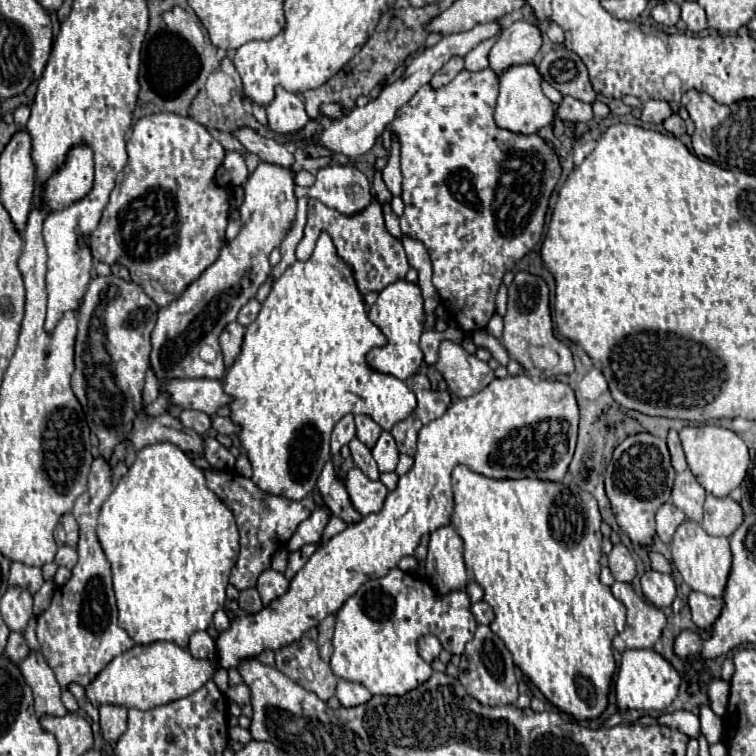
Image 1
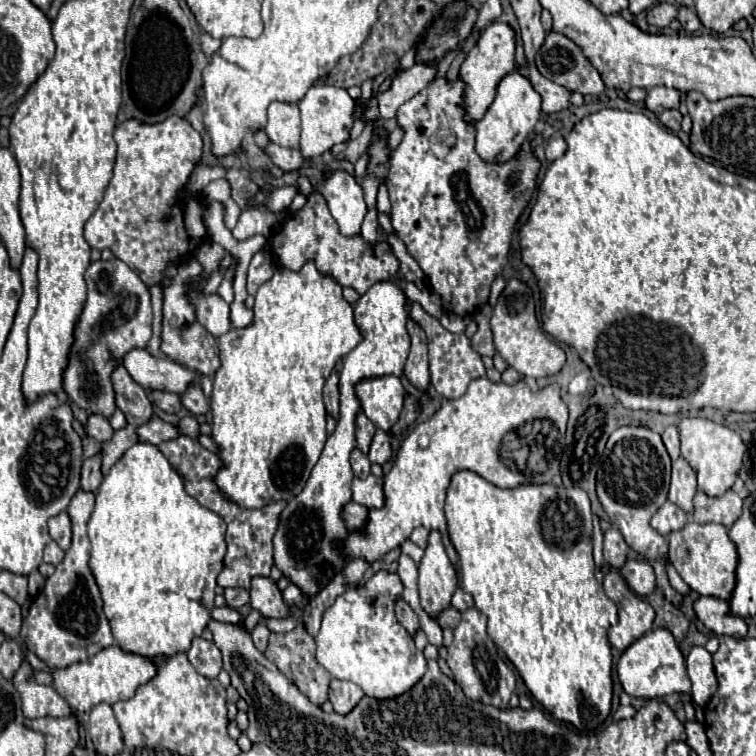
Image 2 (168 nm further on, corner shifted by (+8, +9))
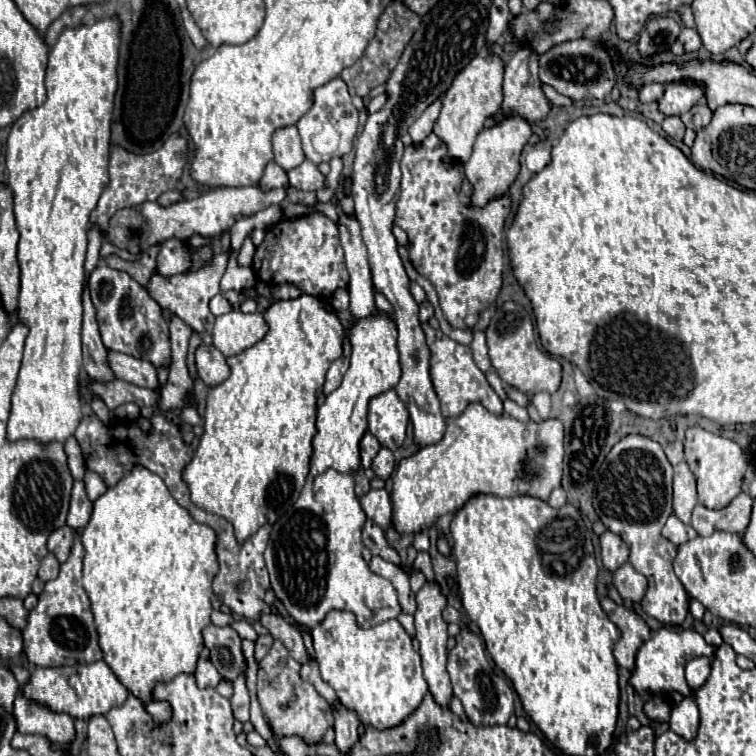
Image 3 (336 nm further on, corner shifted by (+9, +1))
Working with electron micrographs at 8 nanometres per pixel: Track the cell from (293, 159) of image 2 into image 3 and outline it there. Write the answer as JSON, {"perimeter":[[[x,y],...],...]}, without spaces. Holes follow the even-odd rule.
{"perimeter":[[[304,160],[298,168],[292,168],[286,174],[288,174],[290,186],[294,186],[298,190],[304,190],[304,192],[308,192],[308,190],[320,190],[322,184],[324,184],[322,172],[310,160]]]}

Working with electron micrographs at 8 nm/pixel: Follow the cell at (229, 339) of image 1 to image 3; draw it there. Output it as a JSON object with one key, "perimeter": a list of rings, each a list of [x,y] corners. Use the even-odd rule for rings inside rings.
{"perimeter":[[[230,248],[224,252],[212,254],[212,258],[206,260],[206,264],[202,264],[200,268],[196,268],[192,272],[176,274],[170,278],[162,278],[160,274],[156,274],[156,276],[152,276],[152,280],[148,284],[148,292],[162,308],[170,308],[170,312],[174,312],[178,318],[182,318],[194,332],[200,332],[200,334],[212,332],[216,316],[210,312],[208,302],[220,292],[220,280],[226,272],[228,258],[230,258]]]}

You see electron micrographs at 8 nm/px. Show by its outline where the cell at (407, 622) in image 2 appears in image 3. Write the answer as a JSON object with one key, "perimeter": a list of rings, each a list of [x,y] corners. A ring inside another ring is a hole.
{"perimeter":[[[376,310],[374,316],[358,318],[354,326],[350,328],[350,368],[342,378],[342,384],[326,396],[324,404],[318,408],[316,428],[318,434],[314,436],[314,456],[310,464],[310,474],[306,478],[306,486],[300,494],[300,498],[294,504],[294,512],[290,516],[284,516],[280,524],[272,526],[268,548],[266,548],[266,568],[270,574],[272,590],[278,600],[286,606],[286,610],[294,616],[294,620],[306,628],[314,628],[324,620],[328,610],[350,610],[356,614],[358,624],[362,628],[376,626],[380,622],[386,622],[390,618],[398,618],[402,608],[398,604],[396,588],[390,580],[374,574],[368,564],[362,560],[362,524],[366,520],[364,510],[360,508],[360,502],[354,494],[354,474],[360,468],[360,452],[358,444],[364,436],[368,422],[368,400],[372,396],[378,396],[390,388],[394,388],[400,380],[400,356],[396,348],[396,324],[392,314]]]}

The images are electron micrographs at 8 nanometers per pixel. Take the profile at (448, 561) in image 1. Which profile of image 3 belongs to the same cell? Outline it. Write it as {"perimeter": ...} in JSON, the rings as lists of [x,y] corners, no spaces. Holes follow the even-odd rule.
{"perimeter":[[[428,580],[416,594],[416,602],[418,602],[418,610],[414,614],[416,618],[416,638],[420,640],[420,656],[422,656],[422,668],[424,668],[424,678],[428,682],[428,688],[434,696],[434,700],[442,706],[450,704],[452,698],[452,686],[450,686],[450,678],[446,672],[446,640],[448,640],[448,632],[446,632],[446,622],[442,618],[442,610],[446,608],[446,596],[442,592],[442,586],[436,580]]]}

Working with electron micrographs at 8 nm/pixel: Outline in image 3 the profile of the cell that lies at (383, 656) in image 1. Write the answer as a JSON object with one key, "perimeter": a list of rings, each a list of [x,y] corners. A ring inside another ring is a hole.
{"perimeter":[[[330,610],[326,618],[312,628],[312,638],[322,680],[336,690],[344,706],[358,712],[364,724],[392,728],[420,706],[428,684],[422,676],[418,652],[412,648],[412,638],[400,622],[390,620],[374,628],[362,628],[352,612]]]}

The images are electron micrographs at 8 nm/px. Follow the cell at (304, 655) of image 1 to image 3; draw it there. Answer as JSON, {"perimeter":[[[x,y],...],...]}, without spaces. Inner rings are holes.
{"perimeter":[[[274,640],[270,652],[258,662],[258,700],[266,720],[270,722],[274,736],[300,736],[306,742],[320,742],[324,732],[334,724],[330,704],[316,692],[310,682],[300,678],[300,664],[288,652],[288,648]]]}

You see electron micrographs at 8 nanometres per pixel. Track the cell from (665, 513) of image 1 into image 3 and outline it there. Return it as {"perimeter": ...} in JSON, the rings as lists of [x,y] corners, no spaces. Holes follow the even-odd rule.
{"perimeter":[[[672,514],[672,516],[666,520],[664,528],[662,528],[662,536],[664,536],[664,538],[668,538],[672,544],[680,546],[680,544],[688,542],[690,538],[696,538],[698,534],[694,532],[694,528],[692,528],[692,526],[682,524],[682,520],[678,520],[678,518]]]}

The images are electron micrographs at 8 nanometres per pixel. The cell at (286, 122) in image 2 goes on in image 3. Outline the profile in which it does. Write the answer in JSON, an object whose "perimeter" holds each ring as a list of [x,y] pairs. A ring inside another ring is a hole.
{"perimeter":[[[284,126],[278,128],[272,134],[272,146],[274,146],[274,160],[280,168],[290,170],[304,162],[304,152],[300,144],[300,134],[296,126]]]}

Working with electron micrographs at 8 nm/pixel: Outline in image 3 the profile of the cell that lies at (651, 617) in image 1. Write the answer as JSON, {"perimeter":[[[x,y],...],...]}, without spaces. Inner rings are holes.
{"perimeter":[[[608,596],[602,598],[602,610],[622,632],[620,640],[614,644],[616,662],[620,666],[624,666],[626,670],[632,670],[638,648],[642,646],[642,642],[646,642],[650,638],[650,628],[632,608],[628,608],[624,604],[616,604]]]}

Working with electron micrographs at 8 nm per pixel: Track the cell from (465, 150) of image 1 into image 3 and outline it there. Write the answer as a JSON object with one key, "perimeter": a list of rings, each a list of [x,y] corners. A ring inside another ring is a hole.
{"perimeter":[[[434,132],[428,134],[424,142],[420,142],[420,148],[416,148],[416,144],[406,146],[400,162],[402,190],[396,204],[394,222],[408,234],[410,262],[420,276],[432,282],[434,290],[438,292],[440,308],[446,320],[450,322],[450,326],[474,328],[480,312],[496,300],[502,286],[504,222],[510,214],[512,200],[508,194],[502,194],[502,196],[496,196],[494,200],[488,200],[486,206],[476,208],[474,204],[470,204],[470,196],[474,194],[474,188],[470,188],[470,182],[464,178],[462,164],[444,164],[444,158],[446,158],[446,144],[442,144],[442,138],[436,136]]]}

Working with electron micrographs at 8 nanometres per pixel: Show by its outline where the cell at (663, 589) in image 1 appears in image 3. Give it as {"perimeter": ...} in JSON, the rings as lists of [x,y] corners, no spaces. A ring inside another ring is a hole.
{"perimeter":[[[622,564],[616,572],[614,572],[614,586],[618,588],[620,596],[626,600],[626,602],[632,602],[632,604],[638,604],[644,594],[646,594],[646,588],[648,588],[648,580],[636,572],[632,568],[632,564]]]}

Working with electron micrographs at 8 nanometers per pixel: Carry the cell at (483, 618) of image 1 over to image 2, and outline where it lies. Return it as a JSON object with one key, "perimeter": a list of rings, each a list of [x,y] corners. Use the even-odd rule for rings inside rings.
{"perimeter":[[[457,588],[457,592],[453,594],[453,600],[451,600],[451,606],[457,608],[459,612],[465,612],[467,608],[473,606],[473,598],[467,592],[463,592],[461,588]]]}

